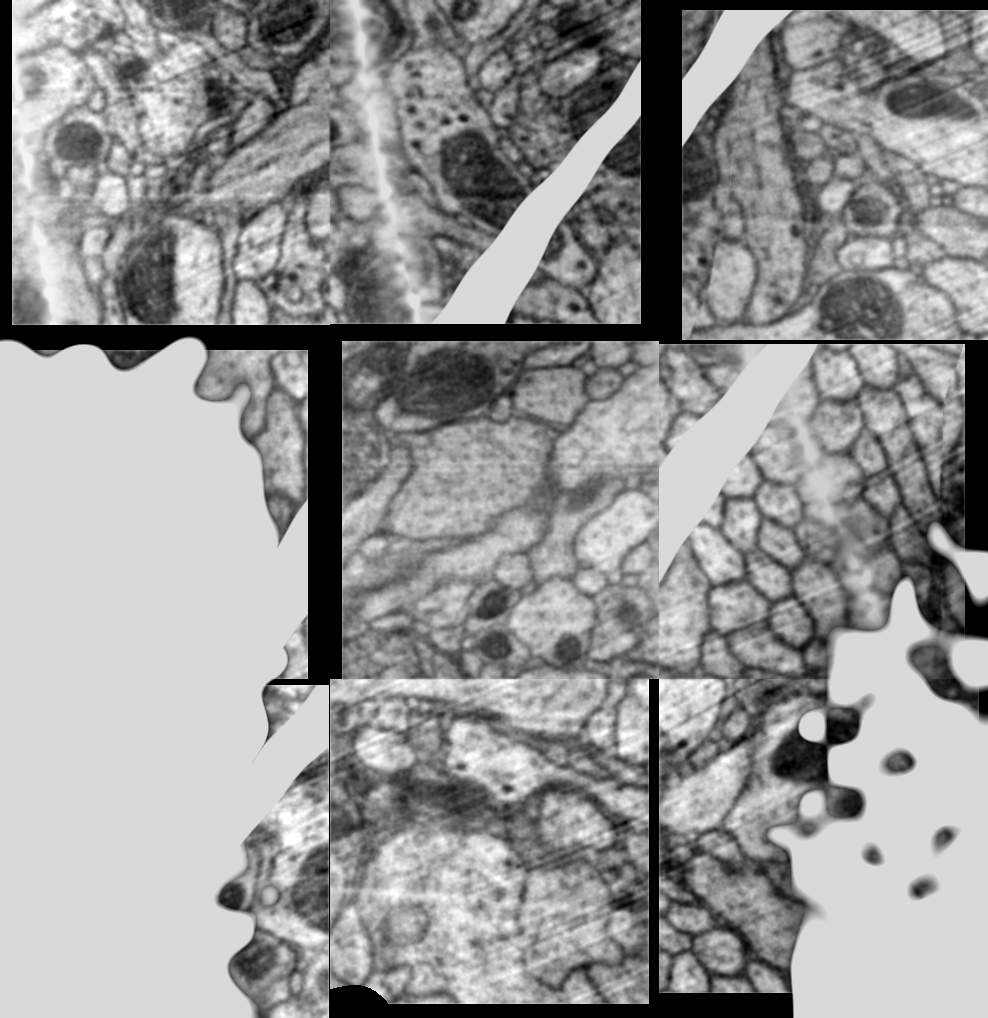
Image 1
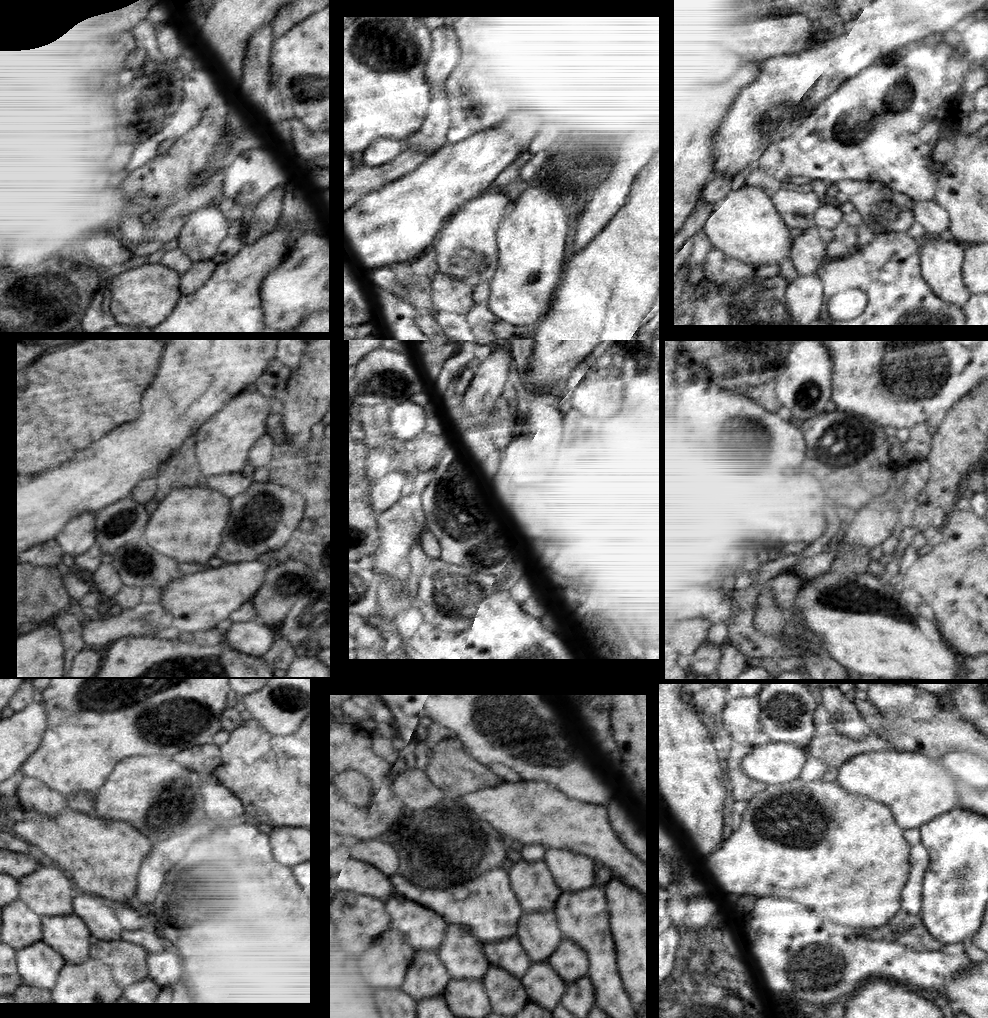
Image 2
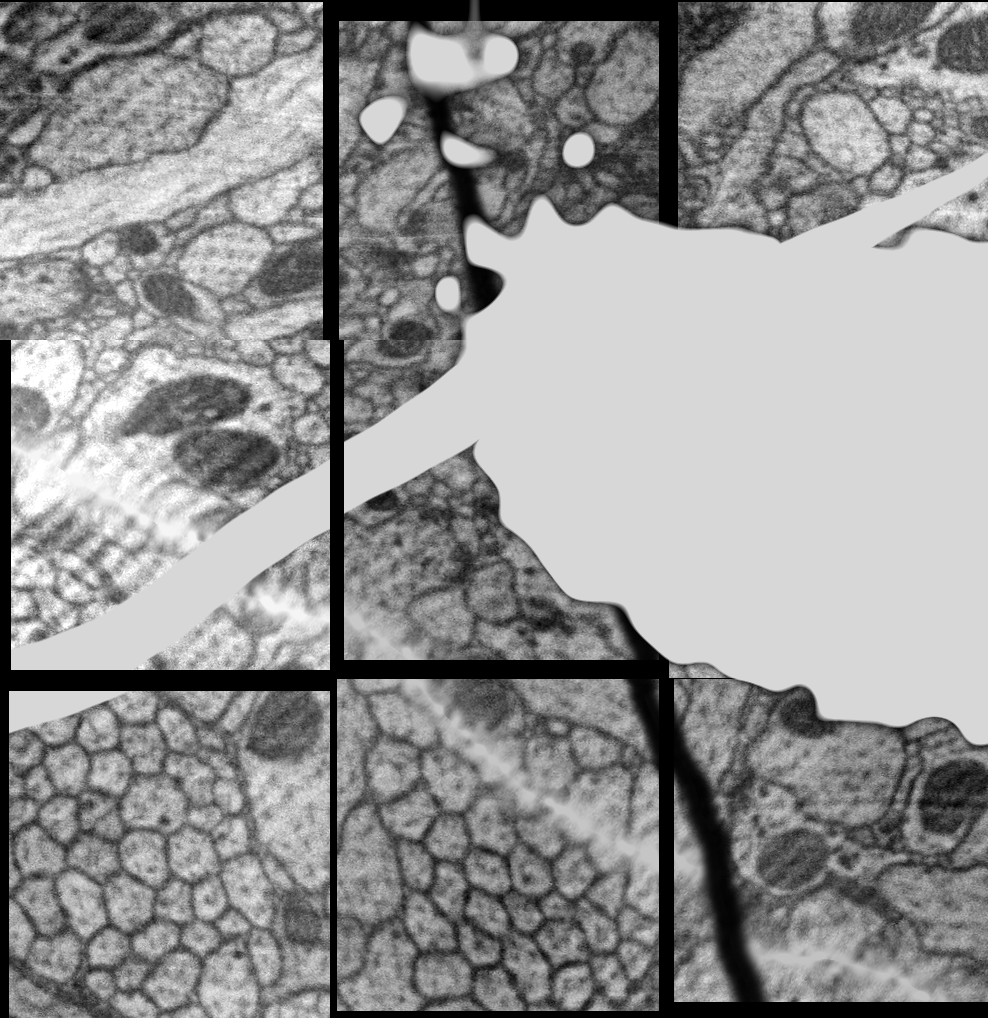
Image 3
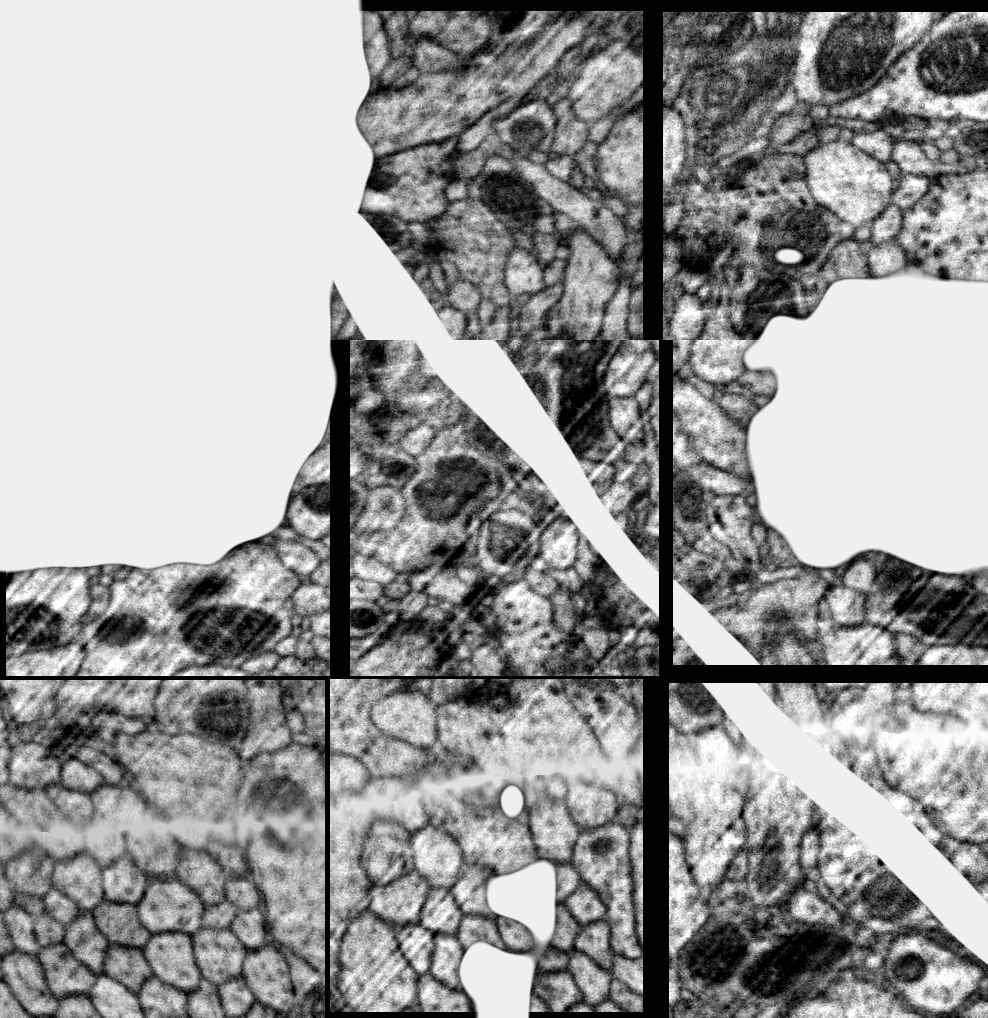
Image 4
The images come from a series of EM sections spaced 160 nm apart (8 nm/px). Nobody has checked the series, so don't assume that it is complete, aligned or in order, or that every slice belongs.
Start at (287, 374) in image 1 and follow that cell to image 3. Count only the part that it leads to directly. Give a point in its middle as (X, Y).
(394, 769)

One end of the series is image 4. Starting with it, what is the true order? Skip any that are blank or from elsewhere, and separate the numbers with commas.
4, 3, 2, 1

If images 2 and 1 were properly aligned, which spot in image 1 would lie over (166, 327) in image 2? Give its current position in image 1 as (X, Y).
(569, 428)

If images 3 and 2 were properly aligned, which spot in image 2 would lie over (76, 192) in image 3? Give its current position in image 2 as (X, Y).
(39, 490)

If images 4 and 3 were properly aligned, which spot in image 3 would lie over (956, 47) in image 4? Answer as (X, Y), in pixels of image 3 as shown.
(979, 31)

